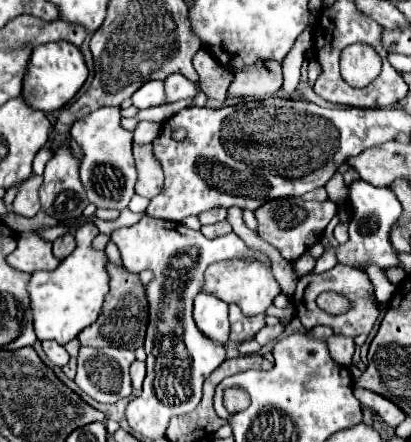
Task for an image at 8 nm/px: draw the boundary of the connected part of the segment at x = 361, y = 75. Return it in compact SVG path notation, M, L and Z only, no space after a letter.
M364 43L349 45L340 55L340 73L352 87L366 87L370 81L376 79L381 67L380 56Z

